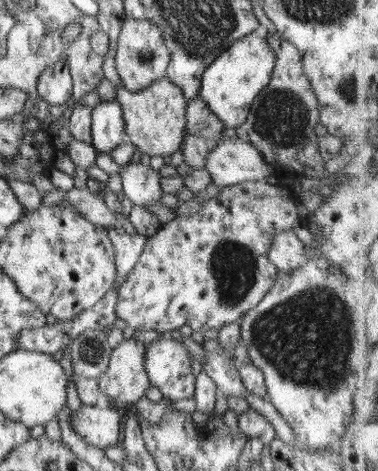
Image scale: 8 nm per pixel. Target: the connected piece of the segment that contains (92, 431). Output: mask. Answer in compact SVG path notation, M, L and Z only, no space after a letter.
M81 405L72 413L73 428L89 443L103 450L122 441L123 413L108 405Z

